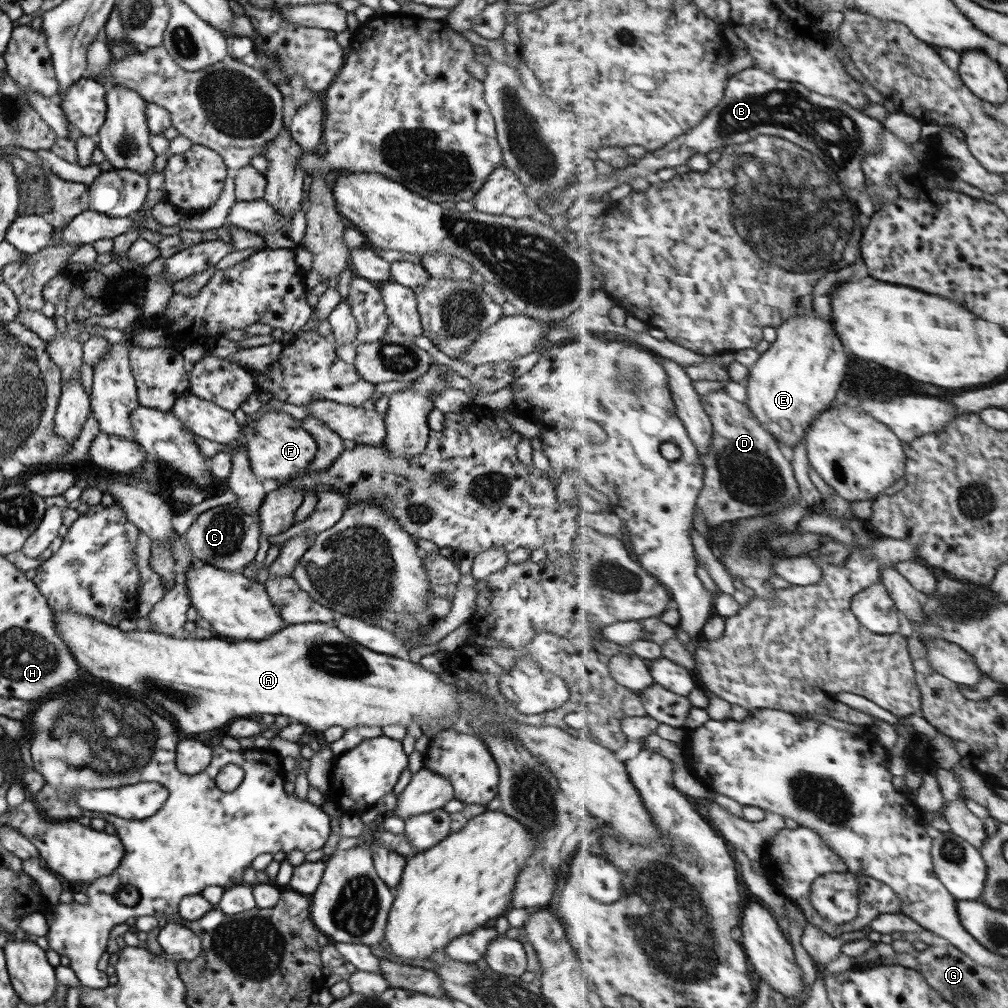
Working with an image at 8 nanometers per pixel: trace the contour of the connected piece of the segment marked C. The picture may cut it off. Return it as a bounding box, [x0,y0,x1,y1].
[185,504,259,571]

